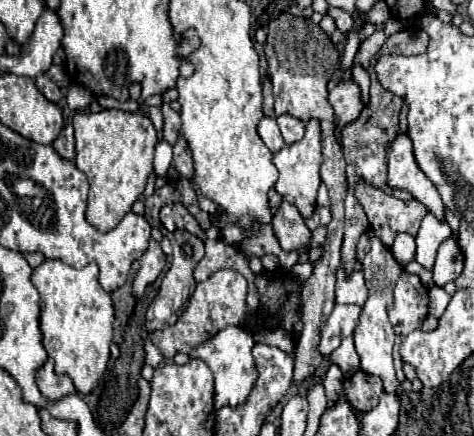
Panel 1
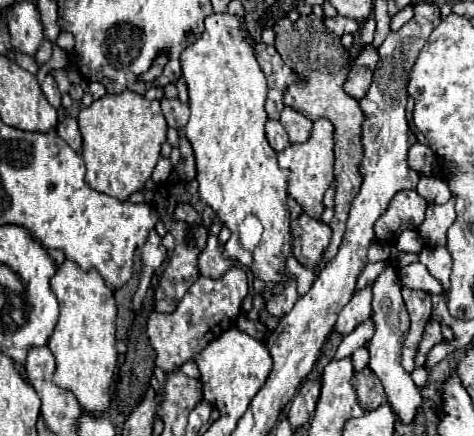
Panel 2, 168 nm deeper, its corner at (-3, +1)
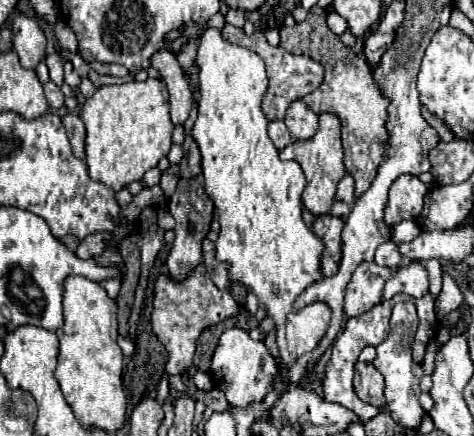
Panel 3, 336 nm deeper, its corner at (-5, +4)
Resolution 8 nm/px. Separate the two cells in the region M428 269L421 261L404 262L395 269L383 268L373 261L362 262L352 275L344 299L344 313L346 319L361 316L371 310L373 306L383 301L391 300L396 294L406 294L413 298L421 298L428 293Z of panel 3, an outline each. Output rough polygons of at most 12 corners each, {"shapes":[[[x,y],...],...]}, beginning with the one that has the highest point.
{"shapes":[[[362,262],[344,299],[346,319],[383,302],[393,269]],[[421,261],[393,269],[382,300],[396,294],[428,293],[428,269]]]}

